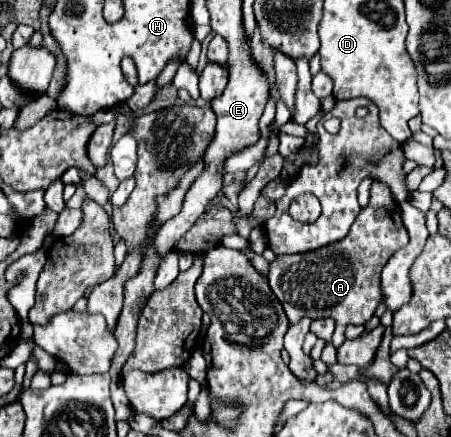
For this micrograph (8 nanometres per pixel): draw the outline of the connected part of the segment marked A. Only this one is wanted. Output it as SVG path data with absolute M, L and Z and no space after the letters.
M372 183L368 207L360 211L354 227L338 245L328 245L314 253L280 255L270 263L268 283L290 323L298 323L302 317L332 317L336 321L338 337L342 337L346 325L364 325L374 315L382 301L380 271L406 241L408 233L400 217L400 207L390 197L390 189L382 183Z

